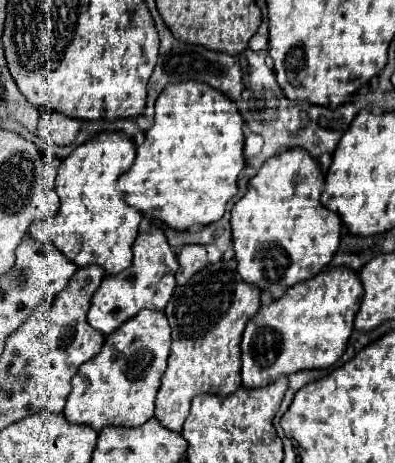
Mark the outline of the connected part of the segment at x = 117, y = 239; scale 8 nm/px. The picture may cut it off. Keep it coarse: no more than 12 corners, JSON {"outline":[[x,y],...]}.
{"outline":[[97,132],[61,160],[61,208],[29,226],[77,266],[129,268],[148,218],[115,184],[135,142]]}

